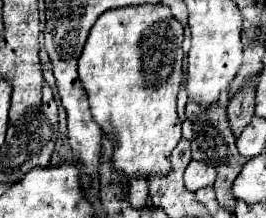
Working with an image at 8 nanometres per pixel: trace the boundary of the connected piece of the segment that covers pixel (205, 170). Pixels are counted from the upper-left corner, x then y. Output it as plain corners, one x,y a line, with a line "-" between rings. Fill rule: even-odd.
191,161
185,171
185,187
189,191
197,191
201,187
213,185
215,177
217,177
217,171
211,165
207,165
203,161

